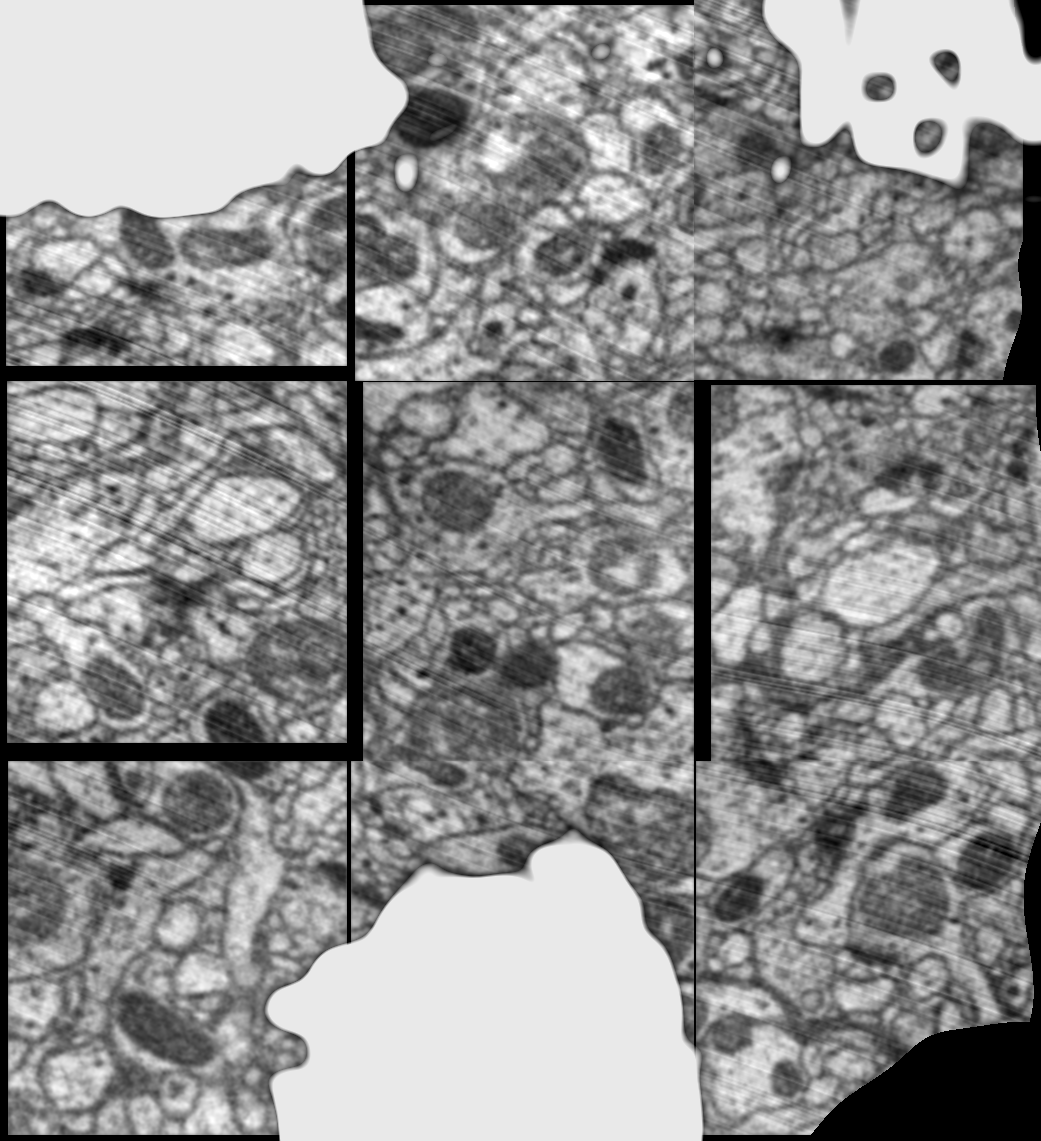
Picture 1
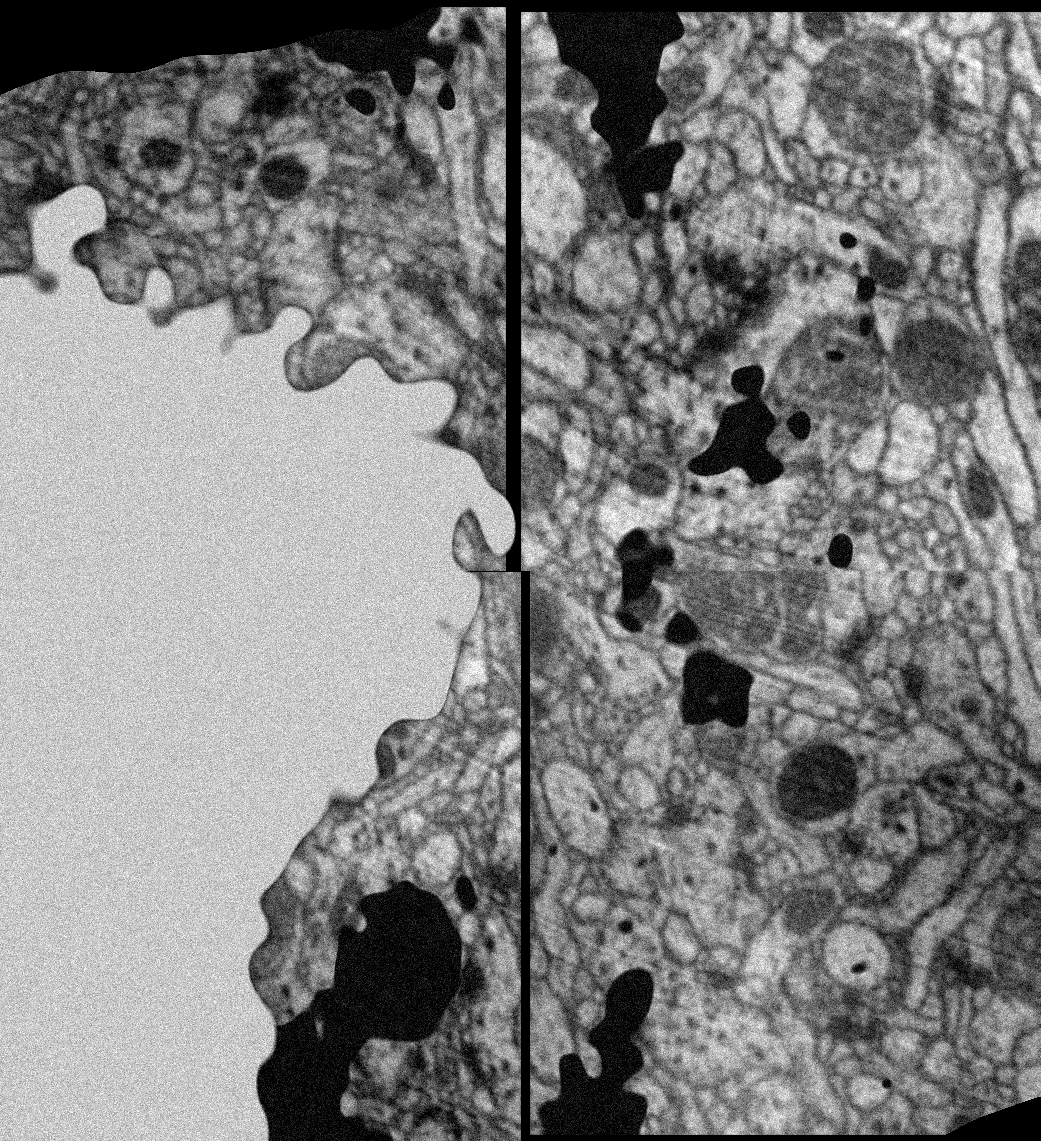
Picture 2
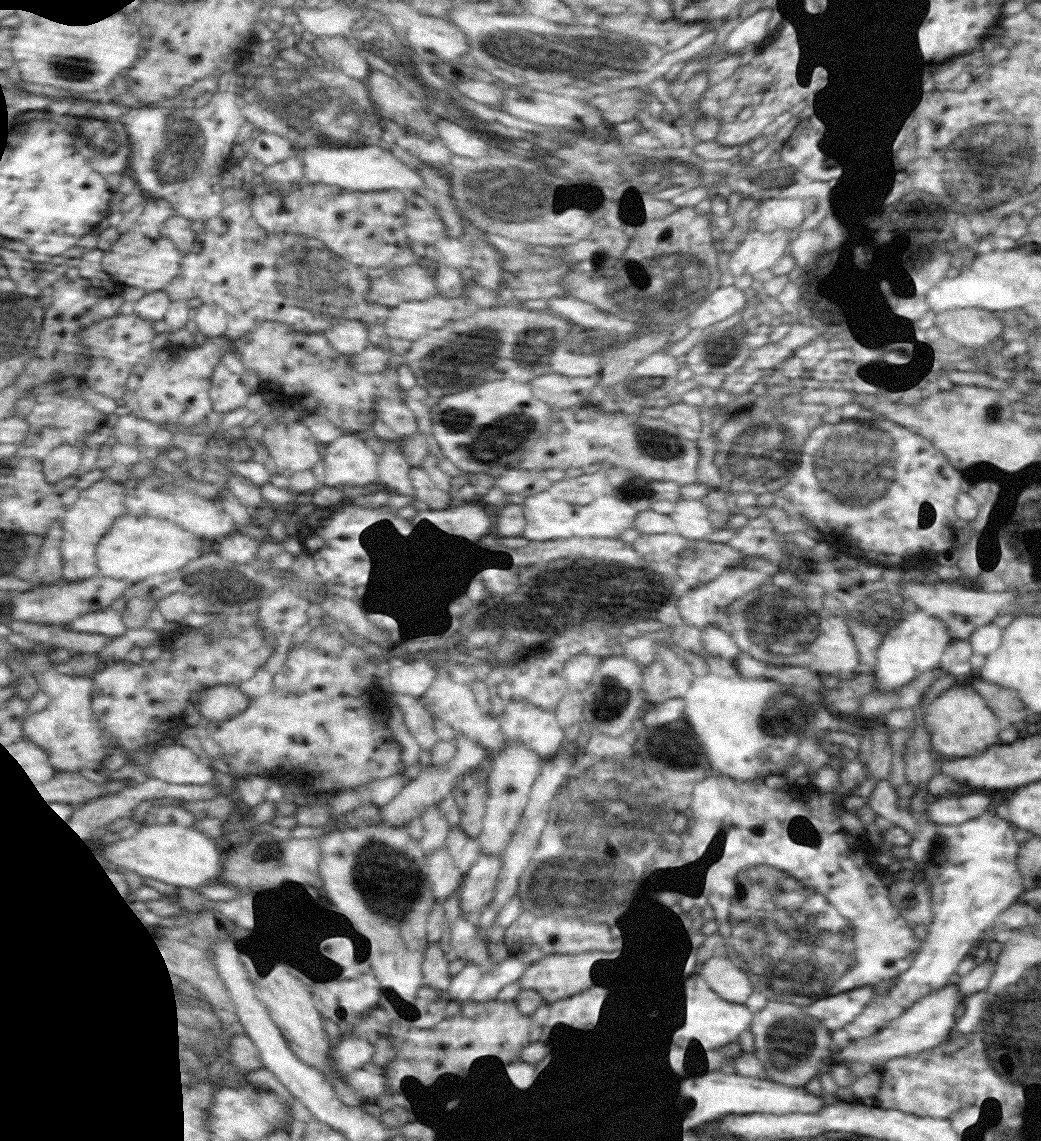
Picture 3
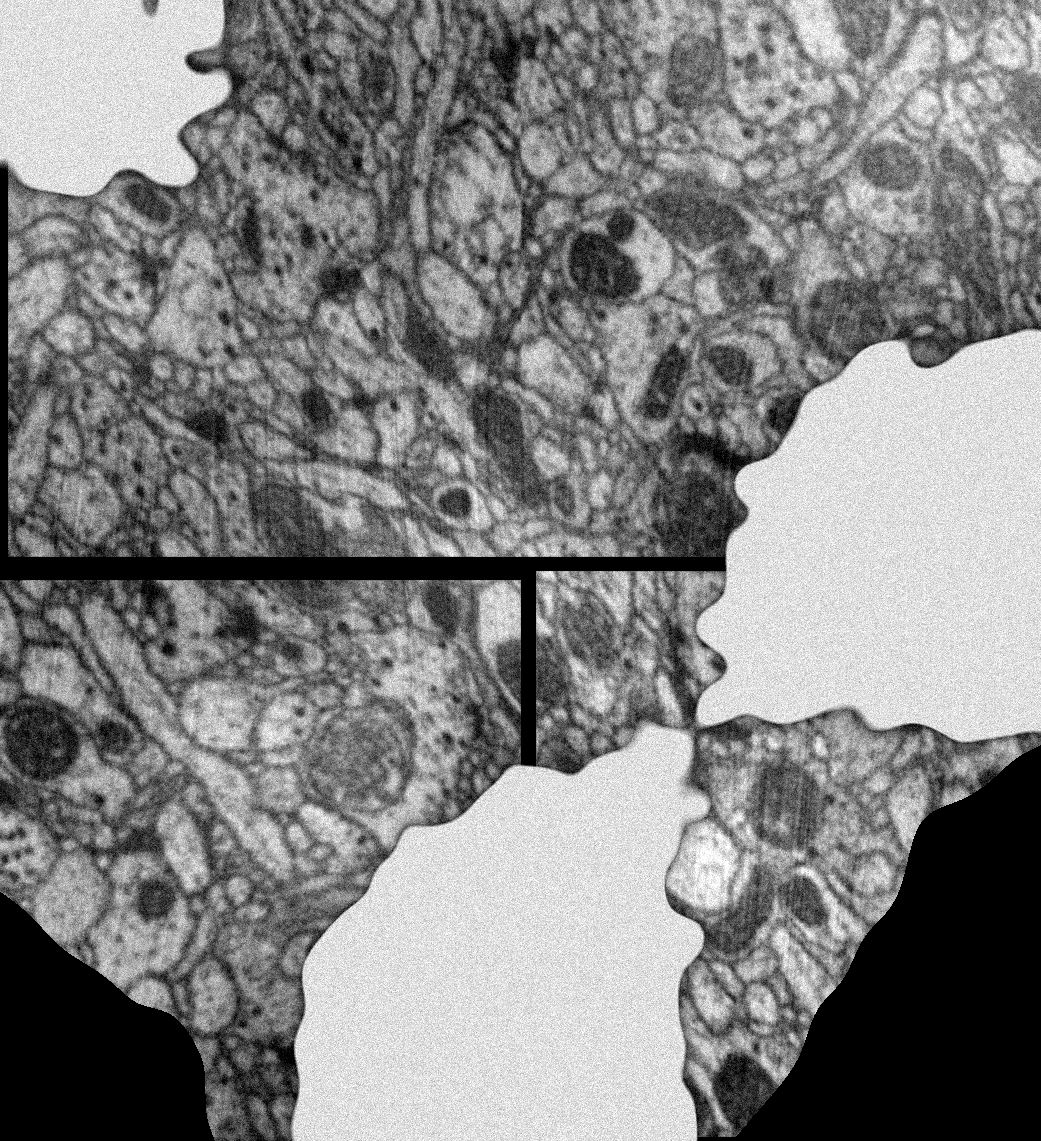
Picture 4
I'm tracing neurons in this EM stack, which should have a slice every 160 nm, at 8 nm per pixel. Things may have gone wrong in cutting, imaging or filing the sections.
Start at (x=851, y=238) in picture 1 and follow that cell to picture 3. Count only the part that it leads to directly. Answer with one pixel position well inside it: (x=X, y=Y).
(x=974, y=328)

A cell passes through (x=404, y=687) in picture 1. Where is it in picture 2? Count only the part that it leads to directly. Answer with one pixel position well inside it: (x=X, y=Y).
(x=650, y=745)

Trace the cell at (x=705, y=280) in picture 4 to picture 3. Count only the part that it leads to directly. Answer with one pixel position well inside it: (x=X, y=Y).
(x=576, y=366)

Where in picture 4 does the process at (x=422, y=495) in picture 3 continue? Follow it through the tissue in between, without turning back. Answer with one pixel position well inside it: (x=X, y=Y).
(x=551, y=215)

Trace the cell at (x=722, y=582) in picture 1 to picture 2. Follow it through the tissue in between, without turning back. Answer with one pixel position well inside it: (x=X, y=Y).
(x=534, y=384)

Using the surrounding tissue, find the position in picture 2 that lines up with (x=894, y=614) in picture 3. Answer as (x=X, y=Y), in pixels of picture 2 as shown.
(x=494, y=343)

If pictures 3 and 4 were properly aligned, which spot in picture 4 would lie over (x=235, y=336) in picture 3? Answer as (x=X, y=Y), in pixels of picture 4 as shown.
(x=601, y=5)

